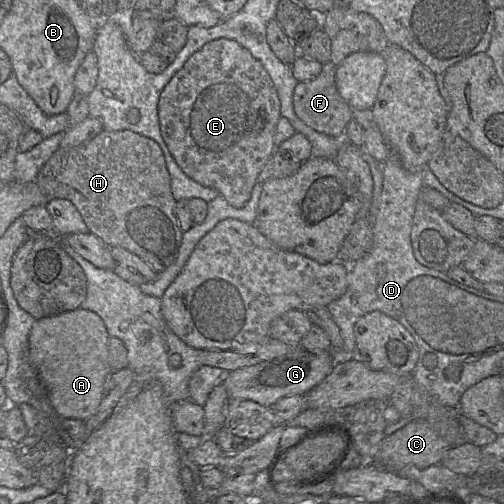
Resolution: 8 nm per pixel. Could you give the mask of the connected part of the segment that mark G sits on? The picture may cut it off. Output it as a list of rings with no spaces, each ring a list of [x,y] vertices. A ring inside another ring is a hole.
[[[299,347],[270,361],[228,372],[222,383],[230,401],[251,400],[271,407],[283,397],[306,395],[330,373],[334,364],[335,356],[332,350],[311,353]]]

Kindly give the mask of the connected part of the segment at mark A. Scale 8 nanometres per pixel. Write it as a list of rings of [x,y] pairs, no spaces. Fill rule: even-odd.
[[[77,308],[35,322],[28,337],[28,360],[37,370],[44,384],[50,405],[62,418],[86,421],[94,415],[101,403],[104,385],[111,373],[109,364],[109,334],[101,317],[93,311]]]

